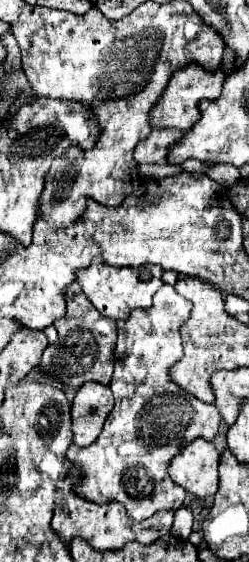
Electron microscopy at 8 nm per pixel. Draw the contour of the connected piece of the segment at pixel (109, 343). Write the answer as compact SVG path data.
M73 281L71 287L67 287L65 301L67 313L63 315L63 319L57 319L53 323L53 327L59 333L59 341L45 349L41 357L43 371L73 389L79 389L85 381L99 381L103 385L109 385L113 377L115 343L117 343L115 321L107 319L105 315L99 315L99 311L95 311L95 307L87 303L87 297L83 295L77 281Z

